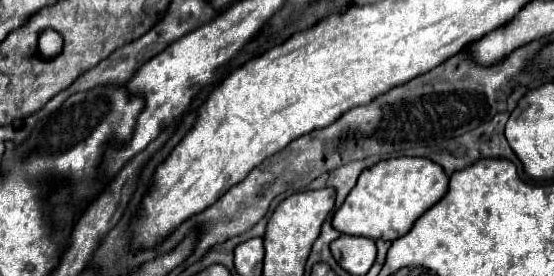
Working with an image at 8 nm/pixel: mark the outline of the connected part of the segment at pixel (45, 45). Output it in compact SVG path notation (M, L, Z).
M55 30L39 32L39 50L45 58L53 58L53 54L59 54L61 46L63 46L63 38Z

